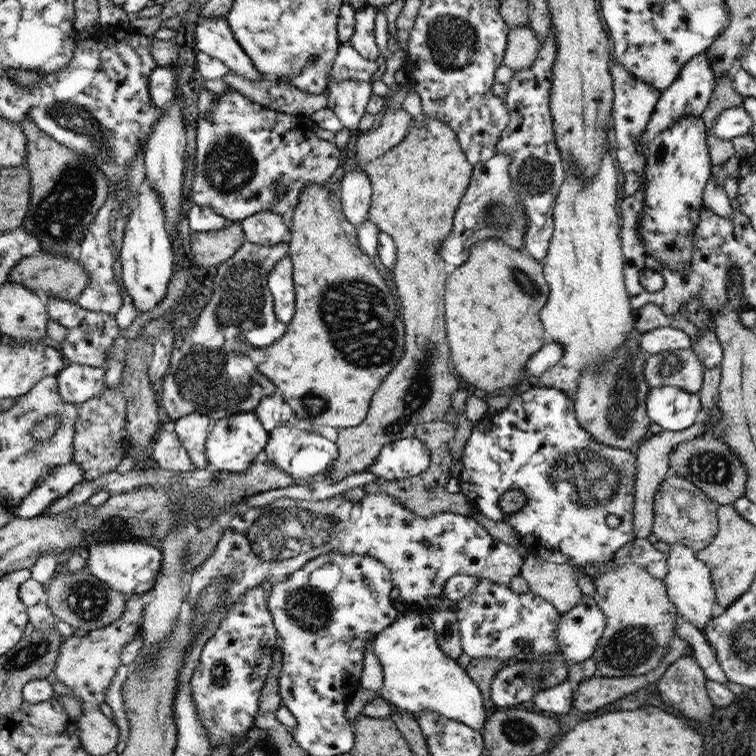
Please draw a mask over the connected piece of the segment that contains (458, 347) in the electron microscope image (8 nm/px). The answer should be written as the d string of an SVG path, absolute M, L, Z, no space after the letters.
M488 238L487 240L480 240L482 244L474 244L470 250L470 258L468 262L464 263L462 268L456 268L450 276L448 276L448 284L446 284L446 336L448 336L448 344L450 344L450 360L454 362L454 370L472 385L477 393L482 391L492 394L496 390L502 390L502 388L512 388L520 385L524 377L522 378L522 368L524 368L524 362L530 360L532 354L536 354L542 346L544 346L544 326L540 322L540 310L546 306L546 300L548 300L550 289L548 289L548 283L543 275L543 265L540 261L532 258L525 252L520 250L514 250L510 246L506 246L502 240L498 238Z

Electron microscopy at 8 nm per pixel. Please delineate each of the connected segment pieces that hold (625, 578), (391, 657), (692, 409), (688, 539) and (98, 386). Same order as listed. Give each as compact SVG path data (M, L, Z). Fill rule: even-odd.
M623 564L594 575L594 600L606 618L594 660L602 677L632 677L654 670L668 653L678 610L666 593L664 581L648 574L640 564Z
M417 607L400 612L395 622L376 635L374 654L380 660L383 670L383 685L379 695L395 710L411 715L422 710L432 710L440 716L482 730L490 714L484 706L484 696L457 660L442 652L427 613Z
M676 387L651 388L647 396L647 416L663 430L683 431L701 414L701 396Z
M678 477L665 478L654 500L654 526L652 533L667 544L680 542L694 551L706 548L719 530L717 510L719 504L705 492L694 487L688 480Z
M70 364L59 373L60 395L65 402L80 405L88 400L99 398L106 384L106 367L95 368L82 364Z

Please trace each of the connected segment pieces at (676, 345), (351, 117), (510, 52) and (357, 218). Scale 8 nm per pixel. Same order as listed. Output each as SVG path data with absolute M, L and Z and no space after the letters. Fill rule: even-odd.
M671 326L654 328L641 334L640 347L650 355L670 350L690 349L692 346L693 338Z
M328 74L328 108L342 122L344 128L358 133L360 118L364 116L366 105L372 96L371 81L344 80L336 82Z
M530 24L509 27L503 64L512 72L526 69L537 59L540 49L540 41Z
M363 169L346 171L340 182L340 202L346 219L358 228L358 223L369 218L372 183Z

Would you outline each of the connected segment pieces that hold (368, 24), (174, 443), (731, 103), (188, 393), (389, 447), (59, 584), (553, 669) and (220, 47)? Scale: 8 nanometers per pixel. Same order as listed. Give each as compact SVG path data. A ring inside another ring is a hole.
M368 5L360 11L356 11L354 34L349 42L362 58L369 61L374 61L381 56L375 38L376 11L376 8Z
M159 431L151 444L148 461L158 467L174 472L196 470L192 460L175 432Z
M721 76L716 79L714 92L708 100L708 105L702 112L702 121L706 124L707 136L710 135L710 128L714 124L714 120L722 111L729 107L741 106L744 98L736 92L732 87L732 77Z
M244 242L234 256L218 265L210 301L198 314L198 320L192 327L185 326L175 332L171 367L167 369L166 376L162 380L162 391L158 397L158 405L163 415L176 421L197 413L216 422L234 414L253 413L267 396L278 391L278 388L263 376L261 367L265 356L268 356L268 348L279 342L286 332L286 324L276 316L274 297L270 296L271 289L267 281L275 264L289 256L286 253L287 245L288 242L280 242L274 246Z
M404 438L387 444L365 472L370 471L379 478L396 483L423 474L429 462L430 451L422 439Z
M60 569L52 578L46 590L45 602L54 614L56 621L65 622L73 629L87 632L105 628L119 620L125 611L125 598L122 592L112 590L106 582L102 582L90 572L68 572Z
M480 577L476 585L472 587L472 591L466 594L466 597L456 601L456 606L452 610L456 616L456 621L458 626L460 626L460 644L462 644L462 650L464 654L468 654L472 659L484 658L488 656L490 658L498 658L502 660L504 666L508 664L513 664L514 662L529 662L531 658L521 657L522 652L526 646L532 648L532 656L536 660L542 660L542 666L546 668L546 675L544 679L538 679L534 681L534 688L536 688L536 693L540 692L541 689L552 688L560 682L566 681L568 678L568 668L569 666L564 663L564 659L558 658L560 656L560 649L558 649L558 641L556 641L556 628L560 625L561 613L554 605L544 598L532 593L528 590L526 593L516 593L512 591L510 587L496 583L490 579Z
M200 18L195 29L195 41L198 50L220 59L234 74L252 82L266 78L240 47L227 19Z

